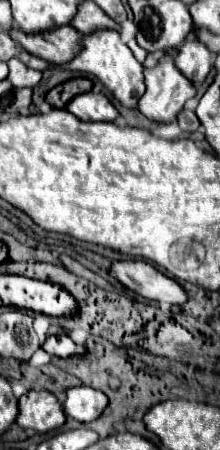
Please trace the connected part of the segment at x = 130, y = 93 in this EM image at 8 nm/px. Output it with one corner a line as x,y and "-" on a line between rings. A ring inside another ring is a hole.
97,31
97,33
85,35
83,45
85,45
85,49
73,61
65,63
65,67
73,69
73,71
85,71
85,73
95,75
123,107
137,109
137,103
143,97
143,91
147,89
143,65
135,59
131,49
121,41
119,33
117,31

